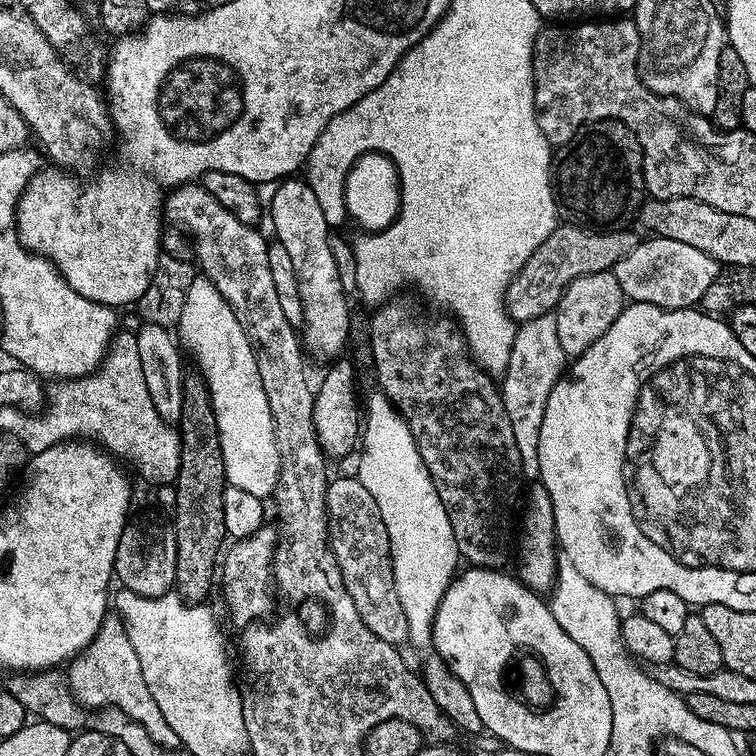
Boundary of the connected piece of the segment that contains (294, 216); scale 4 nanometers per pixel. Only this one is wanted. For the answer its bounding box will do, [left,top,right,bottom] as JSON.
[266,178,352,362]

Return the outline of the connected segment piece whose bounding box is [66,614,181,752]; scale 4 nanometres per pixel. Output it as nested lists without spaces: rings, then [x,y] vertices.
[[[110,614],[105,617],[90,646],[69,663],[66,675],[76,700],[85,708],[99,710],[105,707],[116,707],[132,720],[137,721],[150,734],[154,742],[158,742],[169,752],[181,749],[178,734],[175,734],[166,723],[158,702],[154,700],[149,686],[146,685],[138,654],[131,645],[130,636],[119,615]]]

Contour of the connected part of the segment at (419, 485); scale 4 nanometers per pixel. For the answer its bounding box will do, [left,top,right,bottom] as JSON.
[354,395,462,649]

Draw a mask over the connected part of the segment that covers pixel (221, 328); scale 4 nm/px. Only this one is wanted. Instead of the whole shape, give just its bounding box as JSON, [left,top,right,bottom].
[178,278,280,497]

